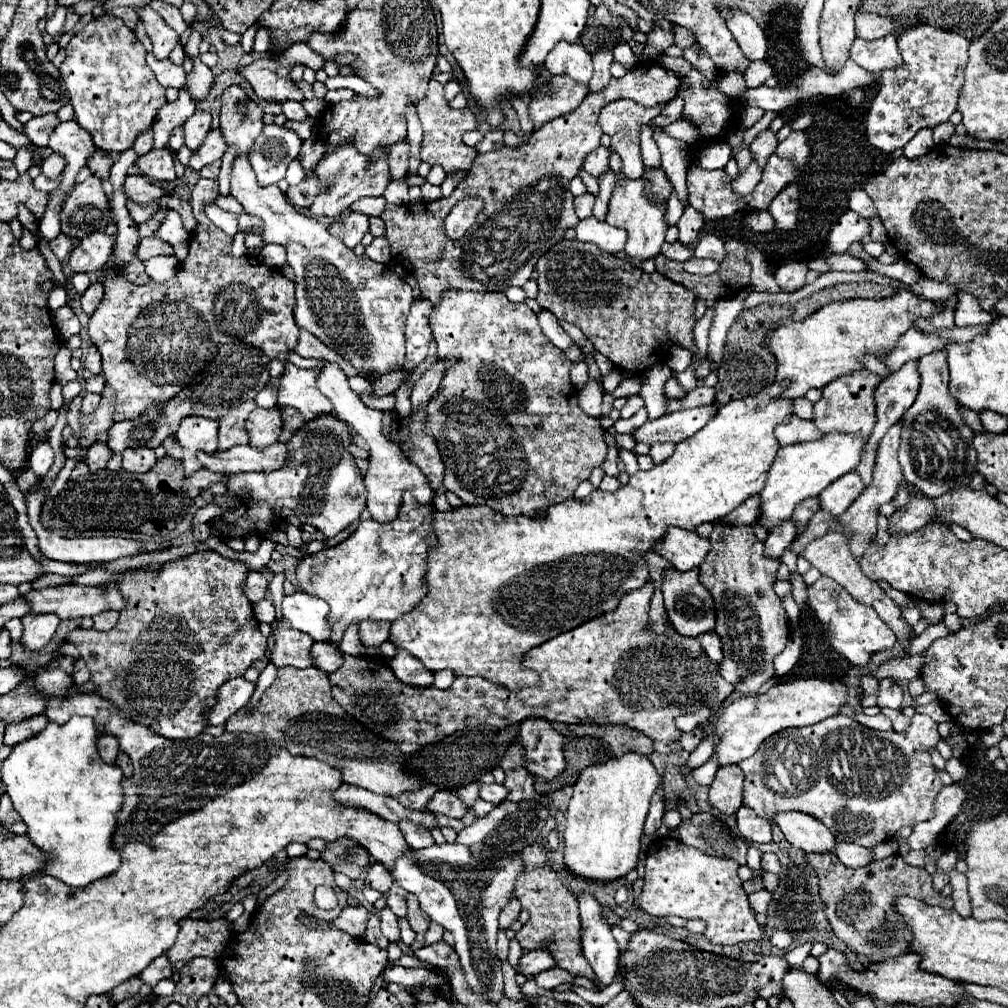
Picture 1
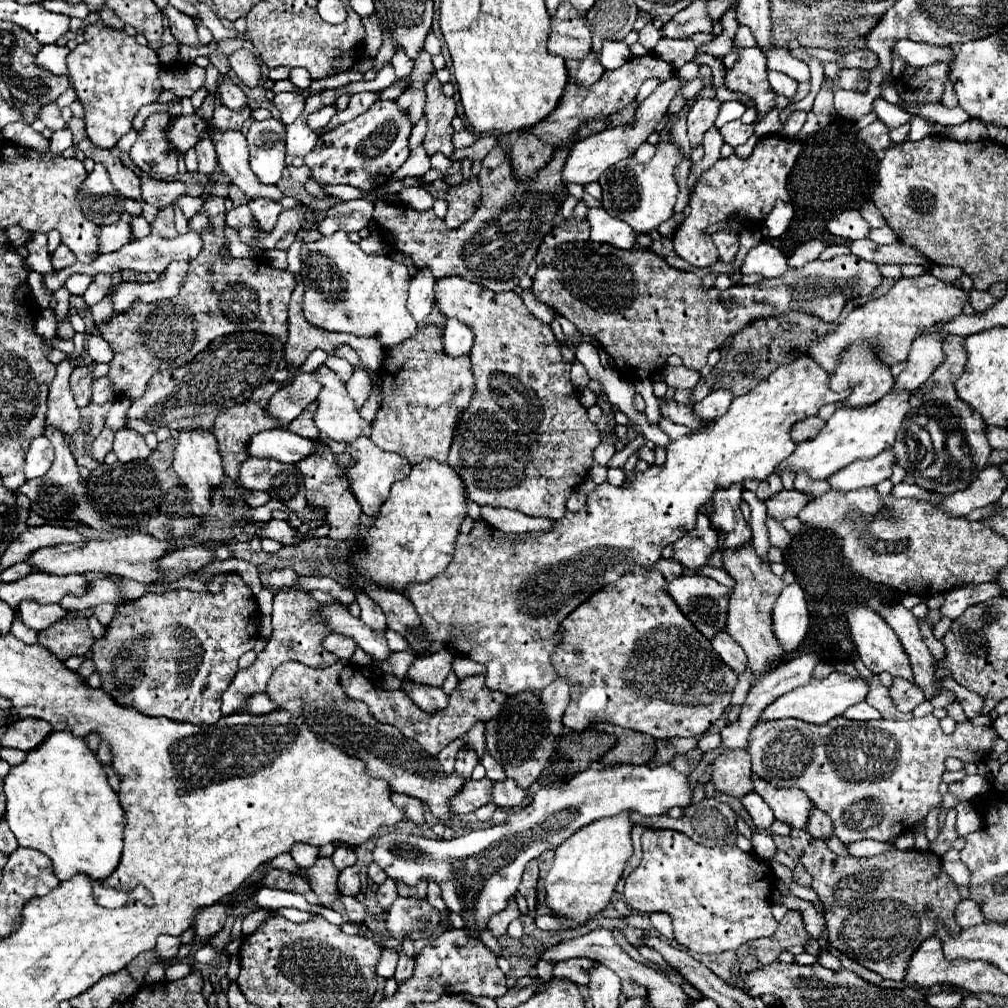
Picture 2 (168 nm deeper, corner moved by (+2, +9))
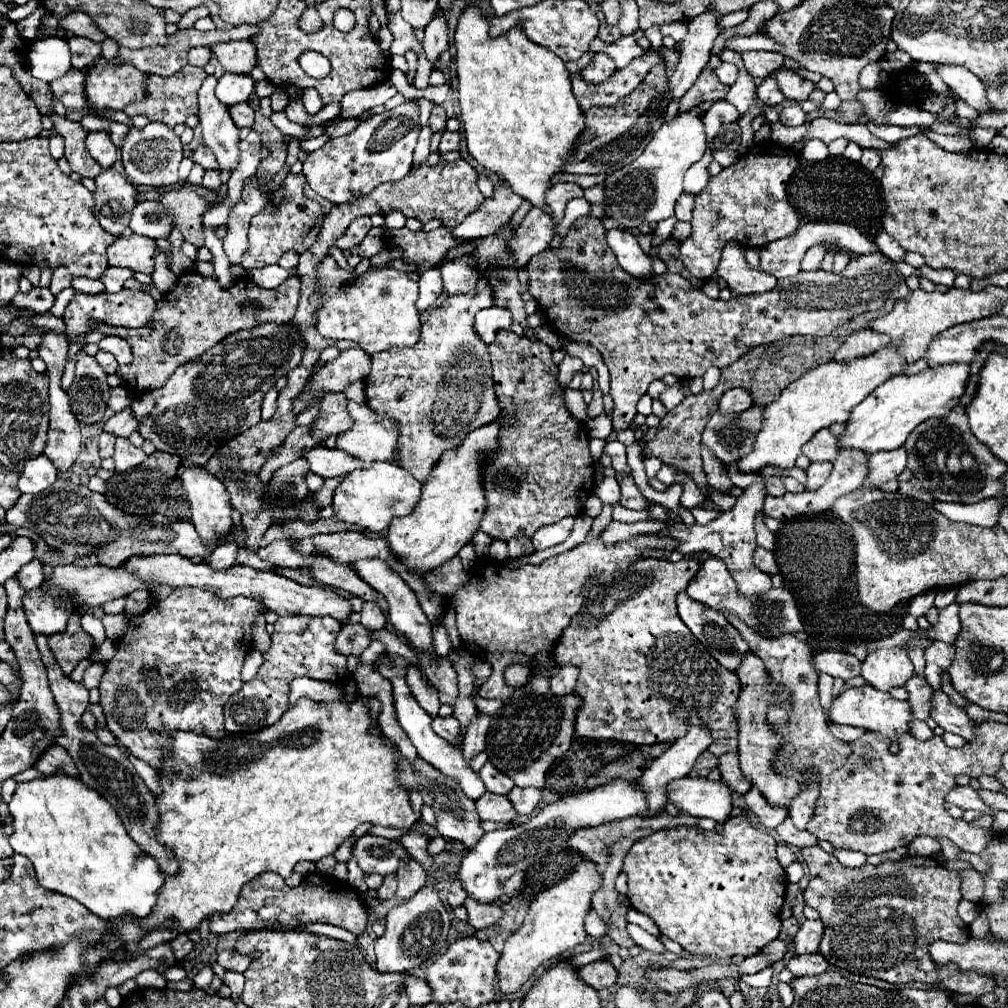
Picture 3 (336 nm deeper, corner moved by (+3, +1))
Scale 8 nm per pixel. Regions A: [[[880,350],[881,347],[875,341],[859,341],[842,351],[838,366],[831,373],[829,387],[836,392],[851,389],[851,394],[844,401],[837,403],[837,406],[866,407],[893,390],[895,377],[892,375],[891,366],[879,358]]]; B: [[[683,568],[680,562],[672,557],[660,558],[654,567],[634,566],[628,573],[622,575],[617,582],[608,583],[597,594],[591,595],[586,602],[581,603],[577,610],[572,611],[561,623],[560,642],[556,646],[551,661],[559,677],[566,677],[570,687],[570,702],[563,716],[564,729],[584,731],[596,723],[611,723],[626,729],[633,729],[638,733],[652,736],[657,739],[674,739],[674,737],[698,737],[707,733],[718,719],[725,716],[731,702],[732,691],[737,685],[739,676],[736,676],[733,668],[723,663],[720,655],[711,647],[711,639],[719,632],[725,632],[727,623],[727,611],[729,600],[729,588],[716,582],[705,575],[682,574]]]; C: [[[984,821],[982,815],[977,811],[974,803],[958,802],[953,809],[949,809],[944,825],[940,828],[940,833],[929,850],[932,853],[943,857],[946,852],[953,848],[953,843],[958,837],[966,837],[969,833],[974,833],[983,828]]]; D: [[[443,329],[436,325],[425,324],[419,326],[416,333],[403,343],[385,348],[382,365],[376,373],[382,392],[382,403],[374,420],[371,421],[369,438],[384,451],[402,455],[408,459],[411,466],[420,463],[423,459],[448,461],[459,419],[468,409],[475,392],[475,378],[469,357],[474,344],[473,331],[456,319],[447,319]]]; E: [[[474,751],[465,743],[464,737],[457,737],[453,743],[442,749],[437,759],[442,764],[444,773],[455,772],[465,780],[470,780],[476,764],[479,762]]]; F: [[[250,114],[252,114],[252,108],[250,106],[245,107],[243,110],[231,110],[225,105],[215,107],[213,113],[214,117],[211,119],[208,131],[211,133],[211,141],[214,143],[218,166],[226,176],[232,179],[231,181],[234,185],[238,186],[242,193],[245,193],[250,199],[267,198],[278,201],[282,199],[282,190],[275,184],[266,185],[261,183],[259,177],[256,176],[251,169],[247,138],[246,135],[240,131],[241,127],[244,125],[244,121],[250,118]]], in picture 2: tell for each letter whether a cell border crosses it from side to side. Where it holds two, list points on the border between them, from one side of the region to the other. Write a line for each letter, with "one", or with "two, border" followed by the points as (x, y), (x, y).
A: one
B: two, border (682, 575), (674, 578), (666, 590), (693, 626), (710, 640)
C: two, border (953, 808), (956, 810), (955, 830), (959, 836)
D: two, border (443, 330), (442, 349), (447, 354), (454, 356), (468, 354)
E: two, border (465, 743), (456, 755), (454, 762), (455, 771)
F: two, border (210, 125), (221, 130), (239, 130)

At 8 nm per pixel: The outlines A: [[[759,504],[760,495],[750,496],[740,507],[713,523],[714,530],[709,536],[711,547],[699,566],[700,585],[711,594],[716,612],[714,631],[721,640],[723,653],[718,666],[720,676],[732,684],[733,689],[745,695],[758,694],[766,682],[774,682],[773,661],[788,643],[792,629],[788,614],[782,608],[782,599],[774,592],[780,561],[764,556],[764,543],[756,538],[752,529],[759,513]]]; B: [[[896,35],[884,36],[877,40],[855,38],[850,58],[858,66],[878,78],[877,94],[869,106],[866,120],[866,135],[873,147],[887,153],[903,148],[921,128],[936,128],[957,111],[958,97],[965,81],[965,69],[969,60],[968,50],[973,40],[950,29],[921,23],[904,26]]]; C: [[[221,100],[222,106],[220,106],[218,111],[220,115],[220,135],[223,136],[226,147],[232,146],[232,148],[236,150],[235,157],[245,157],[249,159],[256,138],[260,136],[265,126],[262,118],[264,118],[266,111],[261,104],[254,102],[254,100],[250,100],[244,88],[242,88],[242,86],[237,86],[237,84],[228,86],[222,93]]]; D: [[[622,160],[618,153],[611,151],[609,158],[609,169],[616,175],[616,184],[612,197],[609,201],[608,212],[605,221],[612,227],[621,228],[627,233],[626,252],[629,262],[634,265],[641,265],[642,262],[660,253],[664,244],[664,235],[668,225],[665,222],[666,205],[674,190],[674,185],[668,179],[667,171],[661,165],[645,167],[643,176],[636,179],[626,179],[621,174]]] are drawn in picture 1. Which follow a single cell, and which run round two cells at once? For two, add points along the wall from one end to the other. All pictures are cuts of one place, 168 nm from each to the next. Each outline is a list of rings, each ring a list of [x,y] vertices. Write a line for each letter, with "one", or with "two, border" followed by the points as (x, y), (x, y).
A: two, border (719, 522), (734, 526), (751, 525)
B: two, border (896, 35), (896, 45), (901, 60), (894, 67), (883, 68), (877, 77)
C: one
D: two, border (642, 177), (645, 182), (647, 198), (654, 204), (665, 206)

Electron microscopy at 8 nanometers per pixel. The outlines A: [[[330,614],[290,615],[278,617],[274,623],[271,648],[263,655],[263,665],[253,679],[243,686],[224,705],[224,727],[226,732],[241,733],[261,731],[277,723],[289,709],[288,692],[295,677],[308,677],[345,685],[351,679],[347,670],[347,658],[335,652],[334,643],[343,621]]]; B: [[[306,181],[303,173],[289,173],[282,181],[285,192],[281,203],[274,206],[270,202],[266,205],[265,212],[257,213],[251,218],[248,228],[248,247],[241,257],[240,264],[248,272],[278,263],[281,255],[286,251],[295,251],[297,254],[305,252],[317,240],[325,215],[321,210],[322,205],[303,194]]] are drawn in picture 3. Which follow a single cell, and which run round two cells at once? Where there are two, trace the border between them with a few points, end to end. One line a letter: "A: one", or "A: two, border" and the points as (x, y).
A: one
B: one

